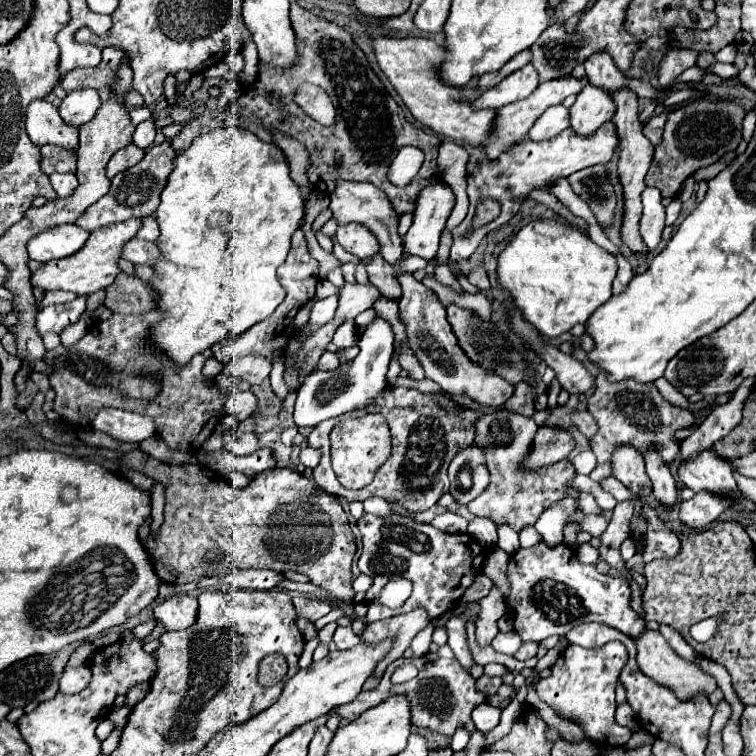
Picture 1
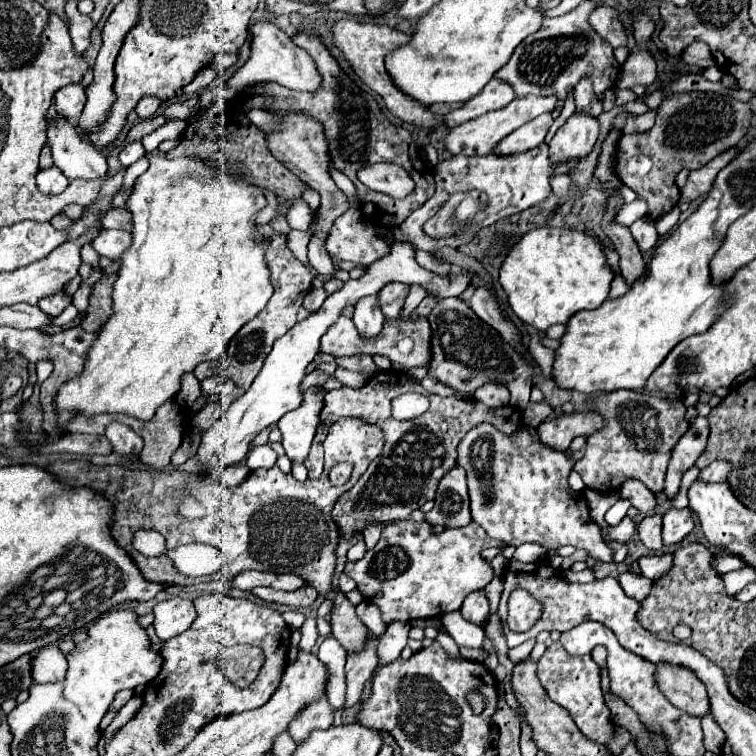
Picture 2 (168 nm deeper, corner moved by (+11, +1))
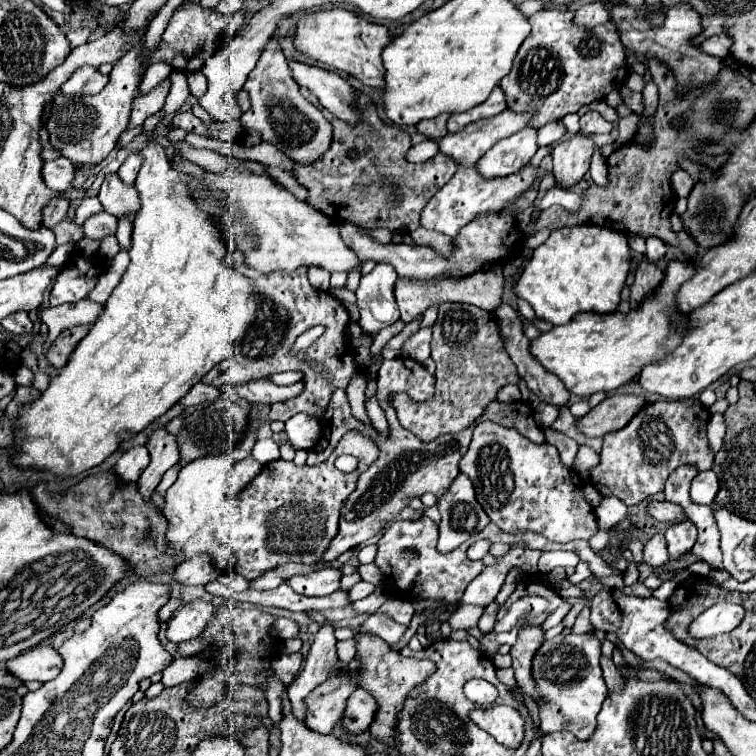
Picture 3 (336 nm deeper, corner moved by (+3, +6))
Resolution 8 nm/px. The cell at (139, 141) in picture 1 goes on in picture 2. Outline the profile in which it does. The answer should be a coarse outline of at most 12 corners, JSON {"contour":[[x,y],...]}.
{"contour":[[130,142],[118,154],[122,170],[138,162],[146,150],[142,142]]}

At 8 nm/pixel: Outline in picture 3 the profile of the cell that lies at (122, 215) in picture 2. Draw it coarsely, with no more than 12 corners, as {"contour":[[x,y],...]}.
{"contour":[[86,197],[76,209],[74,223],[104,211],[96,197]]}

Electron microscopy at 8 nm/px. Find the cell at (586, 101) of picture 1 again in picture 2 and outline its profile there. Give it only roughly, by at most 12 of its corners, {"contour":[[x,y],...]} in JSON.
{"contour":[[574,114],[550,140],[552,164],[586,158],[598,120]]}

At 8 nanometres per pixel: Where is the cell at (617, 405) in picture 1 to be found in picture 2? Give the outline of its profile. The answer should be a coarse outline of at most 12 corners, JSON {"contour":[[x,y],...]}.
{"contour":[[616,390],[574,464],[596,492],[660,494],[690,428],[680,400]]}

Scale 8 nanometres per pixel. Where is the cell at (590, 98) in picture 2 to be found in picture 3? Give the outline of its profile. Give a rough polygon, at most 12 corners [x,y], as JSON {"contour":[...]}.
{"contour":[[598,111],[580,117],[580,131],[598,135],[610,133],[608,123]]}

